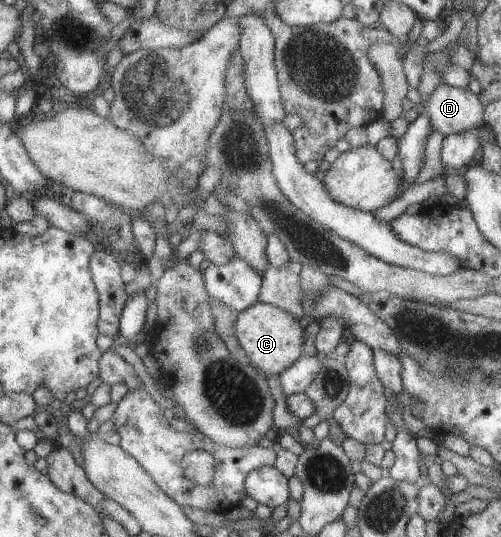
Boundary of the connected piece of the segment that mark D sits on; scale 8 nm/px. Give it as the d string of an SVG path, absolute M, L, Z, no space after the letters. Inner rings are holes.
M439 84L427 98L423 113L428 117L430 129L438 131L442 136L467 131L483 126L482 113L484 105L480 95L473 94L468 88L456 88L447 84Z

